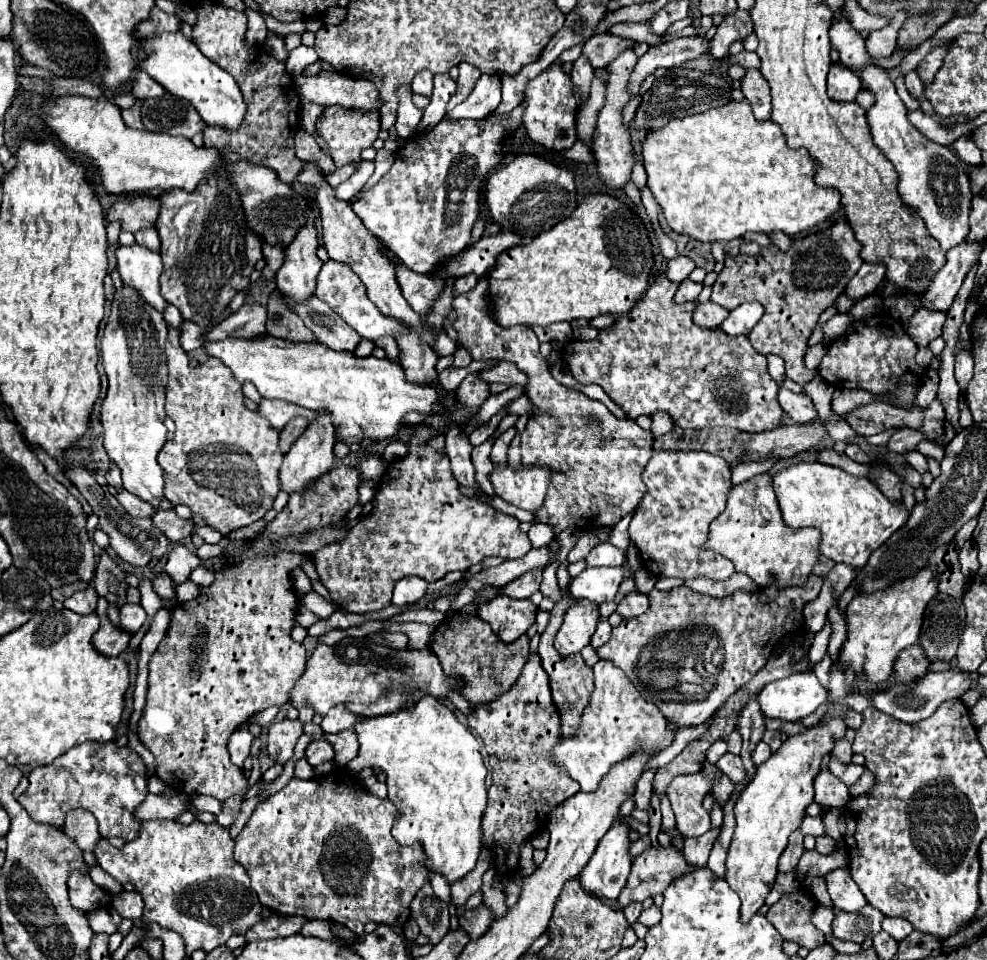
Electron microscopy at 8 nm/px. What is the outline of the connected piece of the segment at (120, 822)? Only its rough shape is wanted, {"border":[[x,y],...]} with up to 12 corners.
{"border":[[84,742],[34,768],[18,802],[62,828],[96,816],[130,842],[148,796],[146,764],[114,742]]}

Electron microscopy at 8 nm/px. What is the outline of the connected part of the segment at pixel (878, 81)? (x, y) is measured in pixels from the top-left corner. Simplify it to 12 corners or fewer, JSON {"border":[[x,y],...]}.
{"border":[[838,18],[830,46],[874,96],[898,192],[948,252],[968,236],[966,166],[908,122],[888,70]]}

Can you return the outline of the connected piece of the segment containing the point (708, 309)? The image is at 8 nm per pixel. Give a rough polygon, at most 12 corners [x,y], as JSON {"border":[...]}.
{"border":[[714,302],[696,304],[694,324],[718,328],[728,310]]}

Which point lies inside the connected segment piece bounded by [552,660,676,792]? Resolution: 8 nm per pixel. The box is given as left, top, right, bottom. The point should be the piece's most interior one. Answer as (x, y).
(618, 722)

